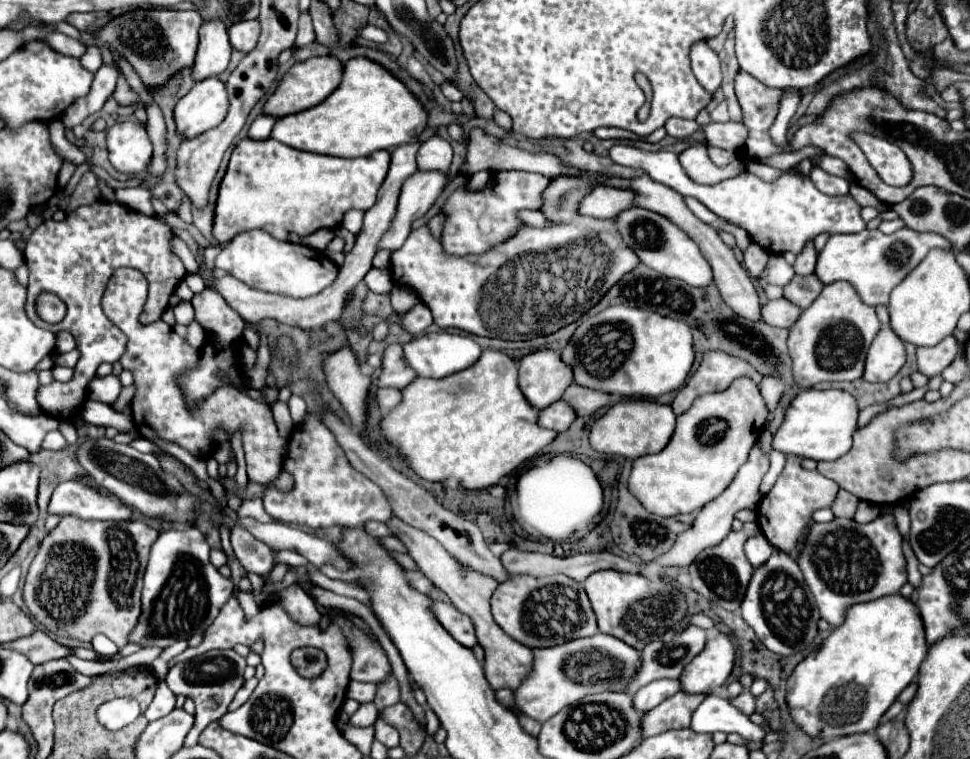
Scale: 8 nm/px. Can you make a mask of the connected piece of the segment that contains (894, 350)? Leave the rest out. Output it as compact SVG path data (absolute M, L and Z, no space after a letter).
M882 328L868 350L864 380L888 382L898 374L904 362L906 362L904 342L892 328Z

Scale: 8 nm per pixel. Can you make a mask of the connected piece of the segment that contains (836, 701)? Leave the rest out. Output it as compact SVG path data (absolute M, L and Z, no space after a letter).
M894 594L872 600L870 604L854 604L854 608L846 612L846 622L838 626L818 650L808 654L788 678L786 704L790 708L792 722L812 738L836 738L874 730L898 694L916 678L926 654L928 646L924 626L910 600Z

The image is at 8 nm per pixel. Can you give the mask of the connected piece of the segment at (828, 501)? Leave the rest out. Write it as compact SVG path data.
M800 456L786 460L782 474L778 476L778 480L770 488L770 492L762 498L762 502L756 508L756 522L762 530L762 534L766 536L766 540L770 540L770 544L774 548L788 552L788 554L796 548L796 544L804 536L804 530L808 528L812 514L820 508L830 508L840 490L834 480L824 478L818 470L814 470L814 472L804 470L800 460L802 460Z

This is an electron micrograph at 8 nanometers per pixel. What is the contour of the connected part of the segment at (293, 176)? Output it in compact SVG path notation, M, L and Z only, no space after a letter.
M250 140L236 144L226 176L220 184L214 238L230 242L244 230L262 228L276 240L286 240L290 232L300 236L312 234L320 228L334 228L350 208L370 210L376 192L386 178L390 166L390 152L378 150L364 158L334 158L312 152L294 150L278 140Z

